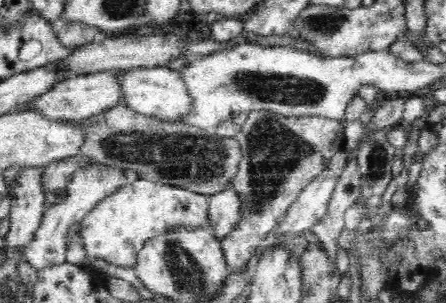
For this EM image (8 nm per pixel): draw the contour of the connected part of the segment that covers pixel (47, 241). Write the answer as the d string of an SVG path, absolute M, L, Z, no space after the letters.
M108 166L108 169L77 169L67 183L67 196L61 202L52 204L45 209L40 225L34 232L32 239L19 247L21 262L32 269L41 270L49 265L58 265L66 261L70 232L75 224L80 224L82 219L96 207L108 194L114 193L118 187L126 184L124 169Z

